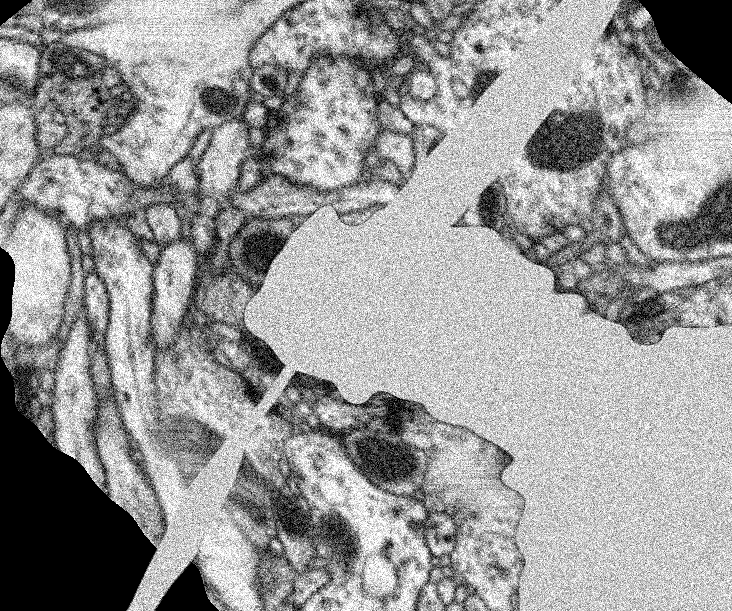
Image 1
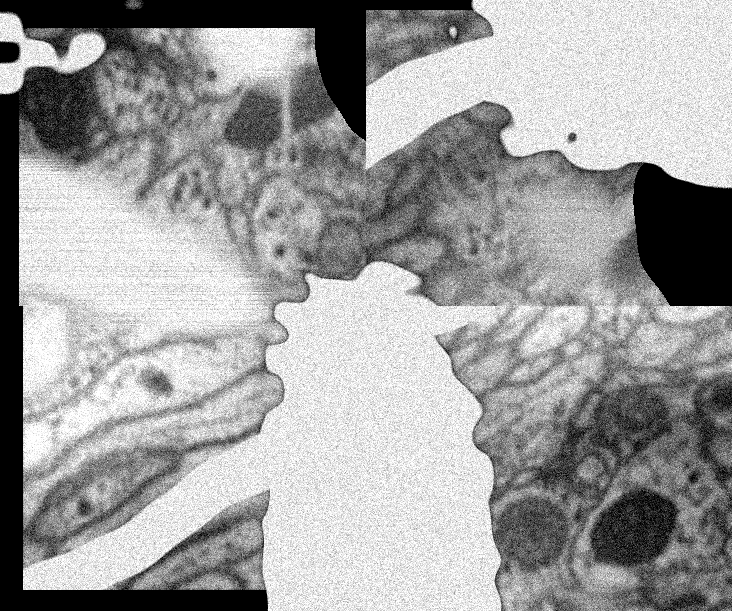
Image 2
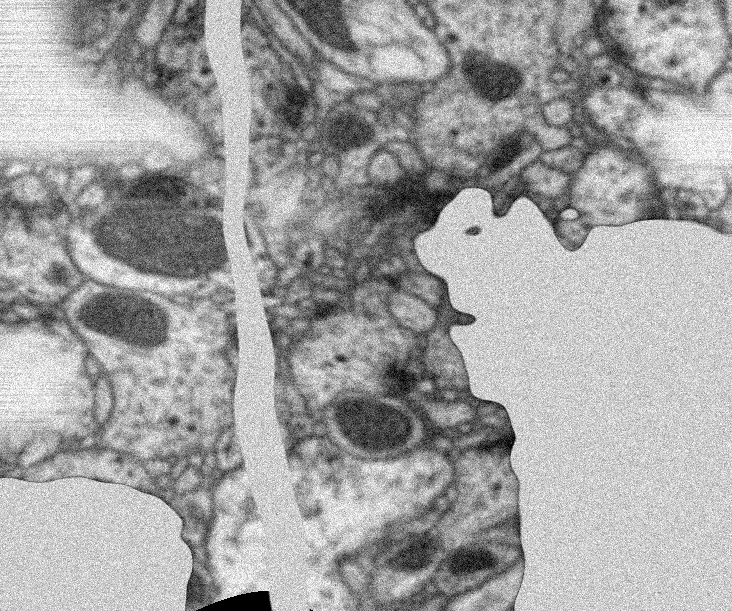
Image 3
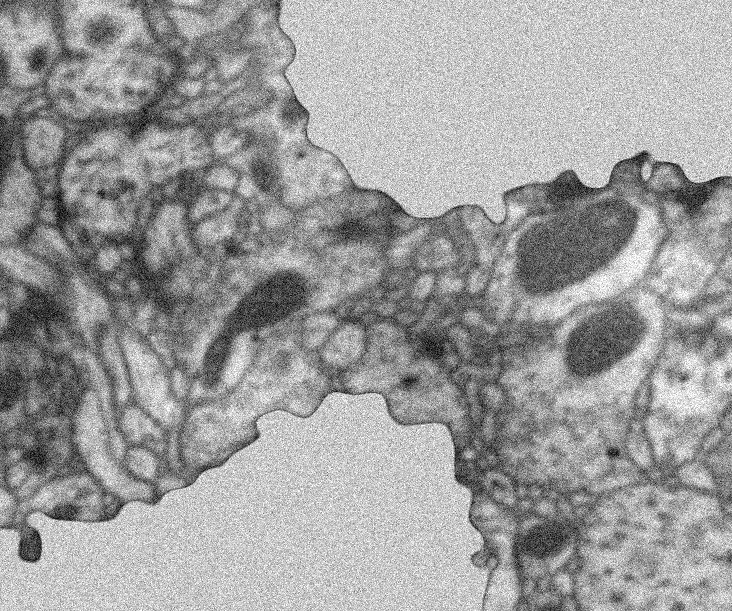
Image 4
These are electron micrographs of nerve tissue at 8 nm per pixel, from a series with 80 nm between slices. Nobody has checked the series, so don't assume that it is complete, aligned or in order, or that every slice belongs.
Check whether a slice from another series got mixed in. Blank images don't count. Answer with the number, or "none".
2

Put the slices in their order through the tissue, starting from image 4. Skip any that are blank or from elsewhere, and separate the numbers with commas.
4, 3, 1

